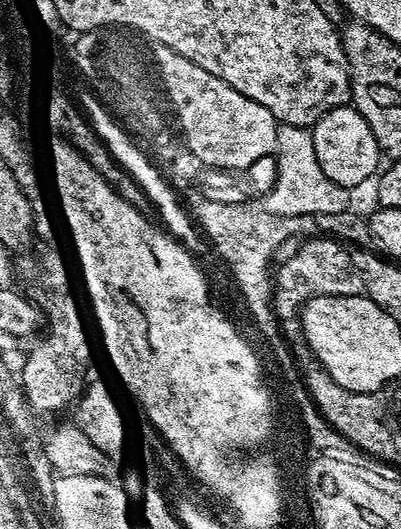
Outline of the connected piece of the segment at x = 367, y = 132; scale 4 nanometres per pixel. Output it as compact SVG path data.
M351 104L331 109L325 117L311 126L310 132L318 161L322 163L322 171L334 183L352 191L355 190L355 185L377 176L381 168L380 157L382 158L380 144L376 141L370 123L366 123L366 119Z

